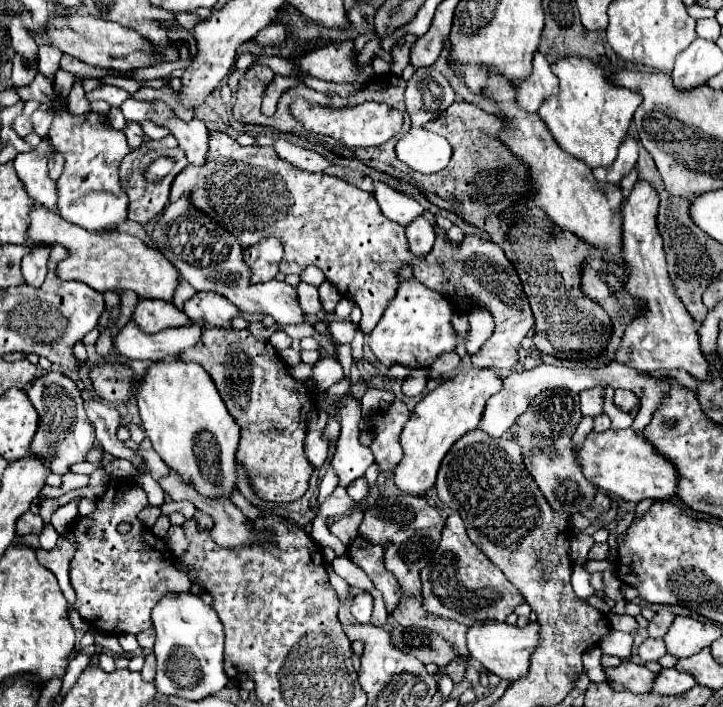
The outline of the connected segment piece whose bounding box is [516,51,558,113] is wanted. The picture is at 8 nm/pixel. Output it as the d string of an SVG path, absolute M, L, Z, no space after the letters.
M538 51L534 55L534 71L518 89L516 101L526 113L536 113L542 101L546 101L546 97L552 97L556 93L558 93L558 79L554 77L546 57Z

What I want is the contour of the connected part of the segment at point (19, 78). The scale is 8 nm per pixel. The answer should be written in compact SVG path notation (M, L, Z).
M14 55L12 63L14 63L14 67L12 67L12 85L14 87L26 87L26 85L30 85L32 79L34 79L34 75L36 75L36 69L26 67L26 63L24 63L24 59L20 55Z

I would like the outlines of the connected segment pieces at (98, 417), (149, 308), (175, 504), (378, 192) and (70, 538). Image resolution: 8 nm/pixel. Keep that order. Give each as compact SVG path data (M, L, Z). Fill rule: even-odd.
M98 399L84 401L84 407L86 407L90 423L94 425L96 441L106 451L110 451L116 459L126 459L136 469L144 469L146 461L142 457L138 457L136 451L132 451L124 443L120 443L118 437L116 437L116 429L120 427L120 413L114 407L110 407L110 405L106 405L106 403L98 401Z
M140 299L132 313L132 323L136 323L144 333L158 333L168 327L186 325L188 317L178 311L174 303L160 299Z
M171 501L166 503L166 505L162 505L162 511L164 511L166 515L174 512L182 512L185 519L193 517L196 510L194 503L190 503L190 501Z
M372 181L372 183L374 183L374 197L388 219L400 225L408 225L412 219L422 215L424 209L410 193L402 193L384 181Z
M72 529L58 539L58 543L52 551L36 549L38 561L56 575L56 579L60 583L60 589L62 589L62 593L64 593L64 597L70 605L74 605L74 601L76 601L76 593L70 585L70 575L68 575L70 561L74 557L74 553L76 553L76 537L74 537Z

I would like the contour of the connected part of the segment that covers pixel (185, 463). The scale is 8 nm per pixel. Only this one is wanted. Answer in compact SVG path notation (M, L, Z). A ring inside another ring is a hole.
M158 361L152 363L140 381L136 389L136 403L142 419L142 427L146 435L152 441L154 451L162 457L162 461L176 473L182 475L182 479L188 483L192 481L196 491L204 497L228 497L236 483L236 463L234 453L240 439L240 427L226 411L226 405L222 403L222 397L218 395L218 389L210 375L202 369L198 363L190 361Z

